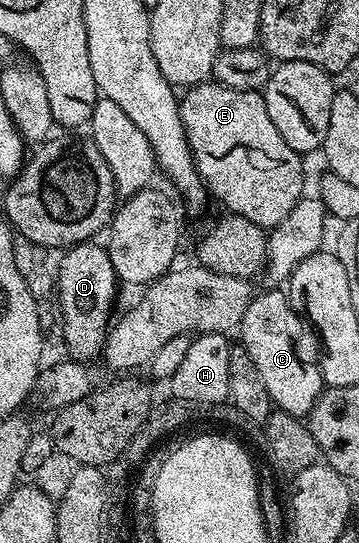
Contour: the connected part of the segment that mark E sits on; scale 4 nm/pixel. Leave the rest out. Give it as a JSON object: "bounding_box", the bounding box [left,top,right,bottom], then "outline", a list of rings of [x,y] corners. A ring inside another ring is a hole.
{"bounding_box":[179,81,304,229],"outline":[[[215,81],[197,83],[187,88],[179,100],[184,136],[192,150],[196,171],[203,181],[207,194],[224,206],[225,212],[246,217],[254,225],[271,229],[286,221],[286,213],[300,202],[304,191],[304,167],[300,164],[301,152],[290,149],[282,141],[282,133],[274,129],[270,113],[266,113],[266,101],[260,91],[230,89]]]}

